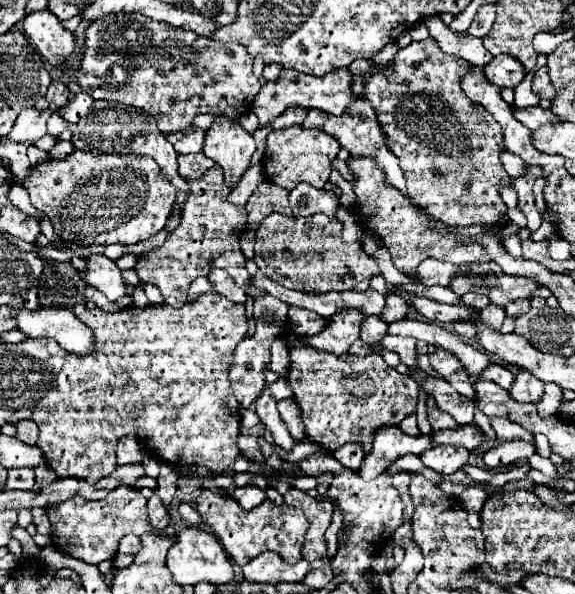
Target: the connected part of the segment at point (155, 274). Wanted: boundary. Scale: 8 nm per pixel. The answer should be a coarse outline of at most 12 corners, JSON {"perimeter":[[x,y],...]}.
{"perimeter":[[222,170],[186,178],[180,224],[136,260],[142,282],[182,306],[194,278],[224,268],[252,298]]}

